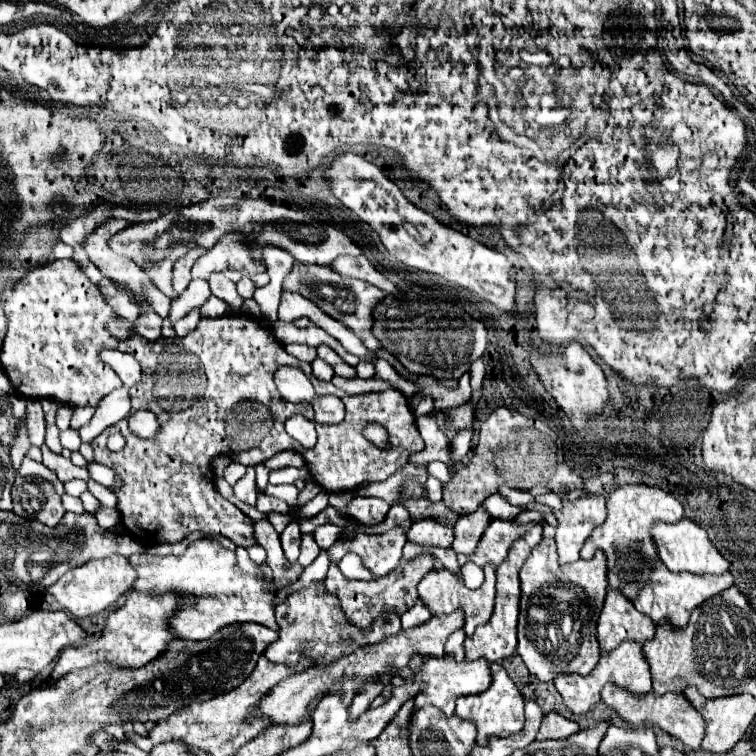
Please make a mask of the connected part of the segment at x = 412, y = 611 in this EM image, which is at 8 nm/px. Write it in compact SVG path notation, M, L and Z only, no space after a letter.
M417 600L413 608L409 608L403 616L401 616L401 624L403 624L403 630L407 628L413 628L413 626L419 626L423 622L427 622L431 618L431 612L429 608L425 608L423 600Z

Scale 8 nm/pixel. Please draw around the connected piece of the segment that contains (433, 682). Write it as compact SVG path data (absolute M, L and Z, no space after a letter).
M429 656L427 662L419 670L419 680L423 680L427 684L427 688L415 696L415 710L423 708L425 704L433 704L433 706L441 708L447 716L451 716L455 712L455 700L459 696L479 694L491 686L491 668L489 666L491 664L483 658L479 658L475 662L471 662L471 660L457 662L453 656L439 656L439 658Z

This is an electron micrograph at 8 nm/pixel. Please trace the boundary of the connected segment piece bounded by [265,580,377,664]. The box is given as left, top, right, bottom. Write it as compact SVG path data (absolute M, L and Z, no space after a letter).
M323 580L313 582L287 596L287 600L277 606L277 622L281 628L279 638L265 650L265 656L273 662L283 664L297 664L303 654L313 658L315 664L333 662L345 654L355 652L361 646L371 644L377 632L377 626L371 626L367 632L363 632L361 628L347 624L347 618L339 608L339 600L335 600L335 596L323 588Z

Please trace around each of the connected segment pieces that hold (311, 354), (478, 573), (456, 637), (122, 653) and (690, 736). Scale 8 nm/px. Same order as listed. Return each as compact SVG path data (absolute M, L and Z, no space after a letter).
M287 344L285 350L287 350L287 354L295 356L299 360L305 360L305 362L313 362L317 358L317 350L311 346L305 346L305 344Z
M469 562L464 565L464 584L469 589L477 589L484 582L484 571L476 564Z
M457 630L455 634L449 636L449 640L447 640L447 644L445 644L445 650L447 650L449 654L457 654L457 656L459 656L459 652L461 652L461 648L463 648L463 642L465 642L465 632L463 632L463 630Z
M133 590L129 592L127 598L129 600L119 610L109 614L103 636L99 636L97 640L93 640L87 646L69 646L61 652L59 662L52 671L48 683L69 674L71 670L89 668L97 662L113 662L119 666L139 668L139 666L153 662L163 652L167 652L171 640L177 640L179 636L175 636L175 632L171 632L171 628L163 626L163 620L167 616L171 616L171 612L175 612L175 608L179 606L179 600L175 600L175 596L153 598L151 592L133 592Z
M607 684L601 692L601 700L615 708L619 712L619 716L627 722L633 724L655 724L659 726L663 732L679 738L685 746L689 746L691 750L697 750L701 746L703 740L703 732L705 732L705 720L699 718L699 712L695 712L695 708L685 700L683 692L667 692L663 696L655 696L655 692L647 692L647 694L631 694L625 692L625 688L619 688L615 684Z

